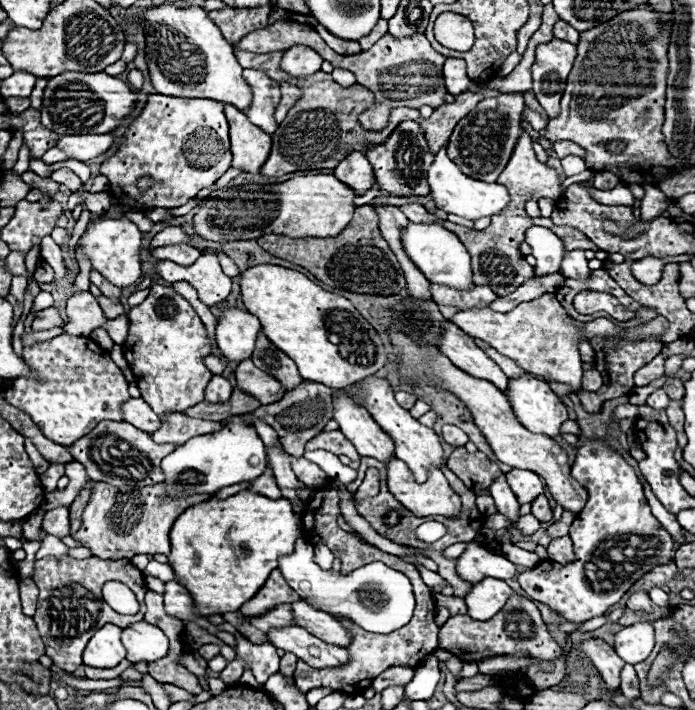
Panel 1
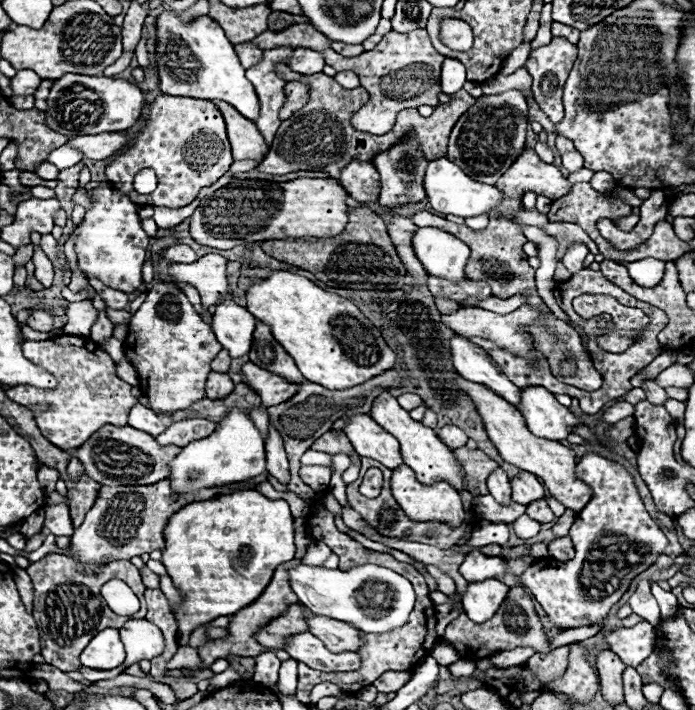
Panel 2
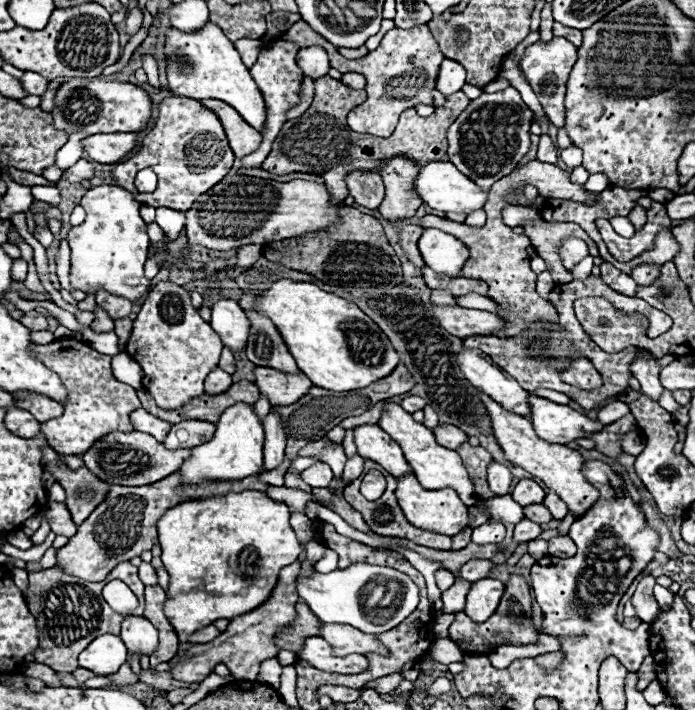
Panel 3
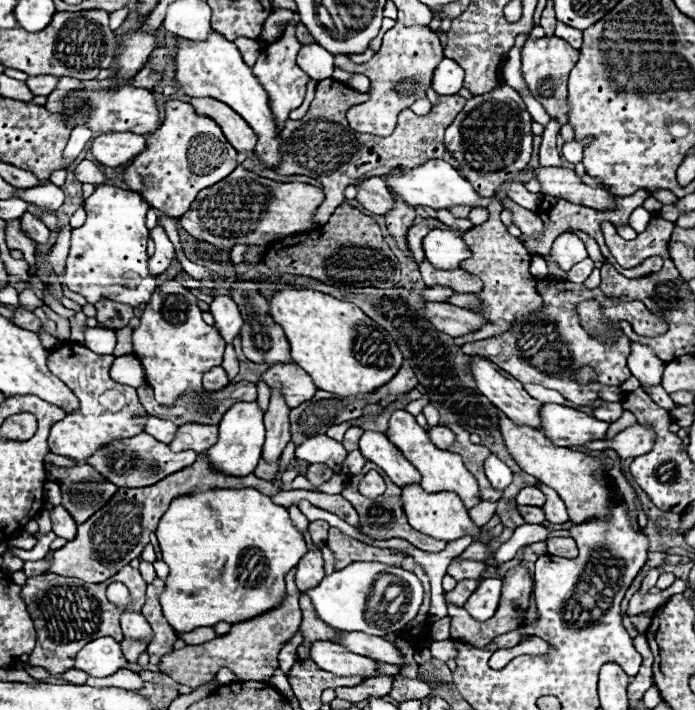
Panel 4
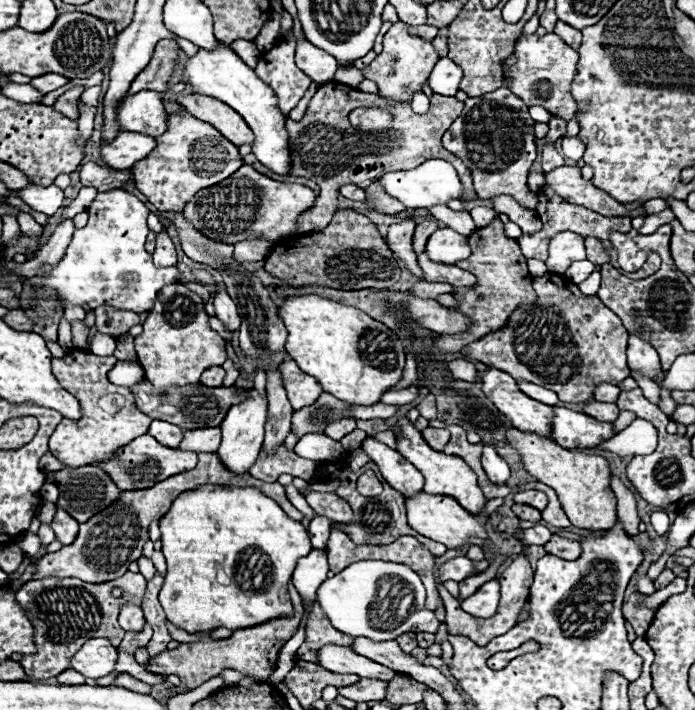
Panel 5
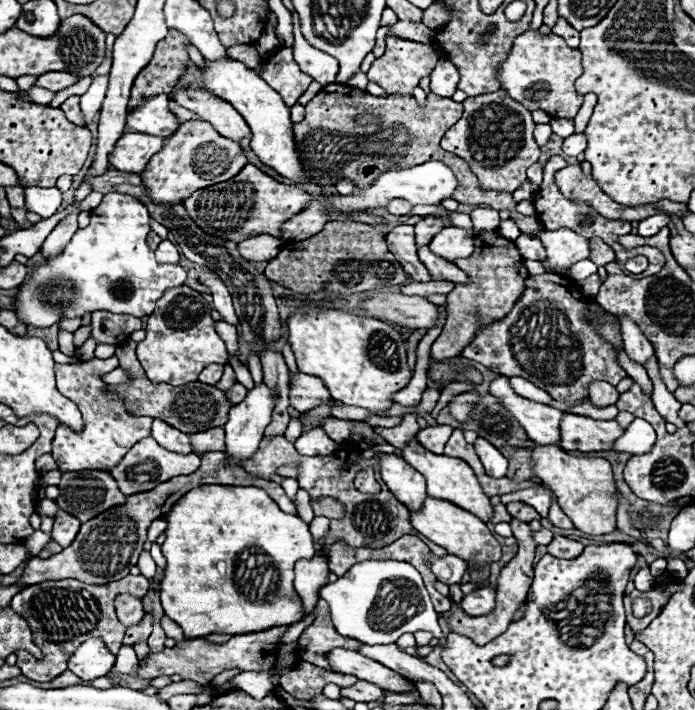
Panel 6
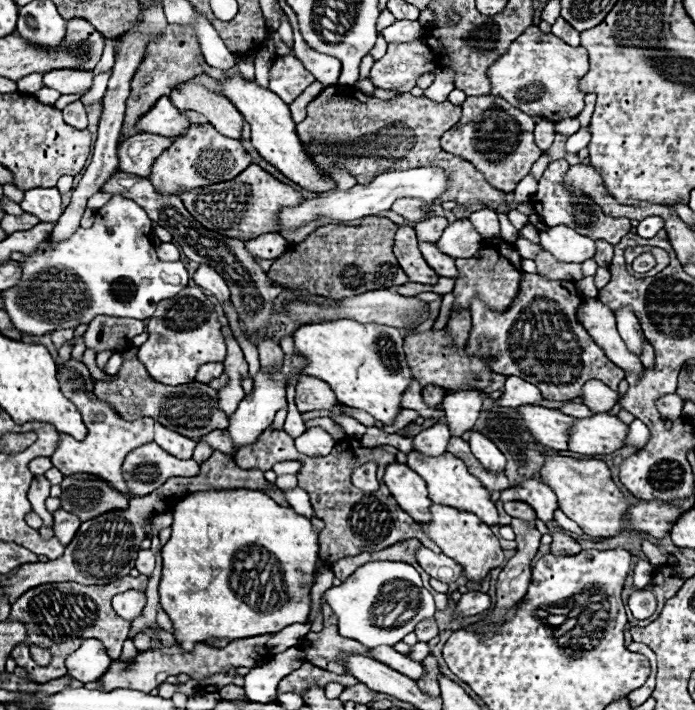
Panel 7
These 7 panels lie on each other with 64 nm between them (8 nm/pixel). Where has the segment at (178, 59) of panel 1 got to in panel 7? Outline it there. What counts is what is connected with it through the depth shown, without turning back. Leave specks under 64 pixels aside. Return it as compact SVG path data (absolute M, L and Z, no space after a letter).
M238 66L224 70L224 78L220 80L220 94L224 94L238 110L240 114L246 118L246 122L252 128L252 146L258 150L258 154L270 162L272 166L276 166L288 180L300 184L306 190L312 192L326 192L330 188L336 188L336 182L332 178L324 178L322 170L316 168L316 164L308 158L306 150L302 148L302 142L296 136L294 130L294 122L288 110L288 104L282 102L278 98L278 94L274 94L270 88L262 88L256 84L256 80L246 80L240 72Z

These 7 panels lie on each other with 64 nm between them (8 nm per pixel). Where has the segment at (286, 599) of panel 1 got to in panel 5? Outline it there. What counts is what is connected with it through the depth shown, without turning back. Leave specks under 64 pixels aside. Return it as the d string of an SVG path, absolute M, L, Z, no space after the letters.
M290 582L288 586L290 590L290 600L294 604L294 614L286 616L286 618L274 618L270 622L266 622L266 626L250 626L246 630L234 630L230 638L224 640L216 640L210 642L210 638L204 638L200 642L192 642L192 644L180 644L176 650L164 650L162 654L158 654L156 658L152 658L146 666L148 672L154 674L164 674L164 676L178 676L182 680L182 684L186 684L190 690L198 688L200 684L208 682L210 678L218 676L222 670L232 668L238 670L242 674L250 674L256 676L256 680L268 682L268 676L276 670L276 658L280 648L292 638L292 634L296 632L296 628L300 626L304 608L302 608L302 598L296 592L294 584Z

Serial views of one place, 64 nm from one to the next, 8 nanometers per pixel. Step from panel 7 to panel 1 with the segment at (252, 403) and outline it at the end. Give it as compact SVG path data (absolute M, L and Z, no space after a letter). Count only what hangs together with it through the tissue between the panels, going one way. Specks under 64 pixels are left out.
M232 416L220 432L196 436L196 438L190 438L190 442L178 446L174 452L170 452L166 458L162 458L160 470L164 474L164 488L166 488L168 498L188 498L194 494L214 494L226 486L258 478L258 474L262 474L266 470L266 446L262 444L262 440L258 438L258 434L252 426L246 426L240 420L240 416Z

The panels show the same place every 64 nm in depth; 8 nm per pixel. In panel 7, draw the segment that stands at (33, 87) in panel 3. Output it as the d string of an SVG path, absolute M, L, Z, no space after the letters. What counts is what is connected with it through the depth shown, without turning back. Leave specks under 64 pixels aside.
M50 70L42 76L46 88L54 88L60 94L88 92L92 86L92 70Z

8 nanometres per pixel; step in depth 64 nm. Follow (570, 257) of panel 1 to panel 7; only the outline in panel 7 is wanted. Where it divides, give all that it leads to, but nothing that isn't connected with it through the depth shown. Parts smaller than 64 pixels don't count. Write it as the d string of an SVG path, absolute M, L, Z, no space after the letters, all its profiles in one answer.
M568 226L546 228L540 232L540 246L558 262L584 262L594 256L594 240L576 234Z

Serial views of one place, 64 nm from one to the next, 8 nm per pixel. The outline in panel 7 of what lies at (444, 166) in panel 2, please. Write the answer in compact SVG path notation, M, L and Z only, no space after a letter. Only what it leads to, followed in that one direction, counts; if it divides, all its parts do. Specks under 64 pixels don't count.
M422 166L422 168L414 168L414 170L396 170L396 172L384 172L380 176L376 176L370 184L356 184L350 190L334 190L332 194L318 194L316 198L308 198L304 200L300 206L290 208L290 210L282 210L278 216L278 226L280 228L298 228L304 226L310 220L318 220L318 218L332 218L332 220L340 220L340 222L348 222L348 220L356 220L356 218L364 218L364 216L372 216L378 214L382 210L390 210L392 202L398 198L418 198L422 202L432 204L434 200L440 198L440 194L444 194L450 186L450 178L446 176L446 172L438 166Z

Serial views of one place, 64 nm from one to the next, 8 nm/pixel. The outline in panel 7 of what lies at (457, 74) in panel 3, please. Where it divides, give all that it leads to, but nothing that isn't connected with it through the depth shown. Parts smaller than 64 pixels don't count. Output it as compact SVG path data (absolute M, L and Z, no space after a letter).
M438 66L434 70L434 82L430 84L430 88L424 90L424 96L432 98L434 102L442 102L442 100L448 100L450 92L454 90L454 82L456 82L456 74L452 68L448 66Z

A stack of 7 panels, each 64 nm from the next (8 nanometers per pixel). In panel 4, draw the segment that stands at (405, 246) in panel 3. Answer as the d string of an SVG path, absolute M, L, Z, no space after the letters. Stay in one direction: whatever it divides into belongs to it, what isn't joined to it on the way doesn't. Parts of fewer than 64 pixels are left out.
M414 224L406 232L406 244L408 244L408 248L410 248L410 252L412 252L412 256L414 256L416 262L422 262L424 260L424 254L422 254L422 238L430 232L430 228L432 226L428 226L428 224Z

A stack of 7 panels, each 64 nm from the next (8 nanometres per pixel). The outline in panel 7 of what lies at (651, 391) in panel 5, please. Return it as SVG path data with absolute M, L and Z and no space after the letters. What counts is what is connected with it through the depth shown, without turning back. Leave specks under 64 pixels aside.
M588 298L578 308L578 318L616 366L622 366L622 370L630 374L644 374L644 366L640 364L640 358L628 352L626 344L622 342L616 330L614 312L608 306L598 302L596 298Z

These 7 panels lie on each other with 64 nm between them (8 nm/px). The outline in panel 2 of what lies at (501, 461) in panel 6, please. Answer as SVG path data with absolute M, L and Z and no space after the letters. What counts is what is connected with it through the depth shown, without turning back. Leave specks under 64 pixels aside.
M502 468L494 470L488 478L488 490L490 494L500 502L500 504L510 504L512 496L510 496L510 480L506 476L506 472Z

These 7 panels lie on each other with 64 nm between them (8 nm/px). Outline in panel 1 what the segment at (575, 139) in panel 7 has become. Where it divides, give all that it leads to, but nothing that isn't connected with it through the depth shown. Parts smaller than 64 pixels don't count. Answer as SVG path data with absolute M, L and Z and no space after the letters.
M566 156L566 158L562 158L562 168L564 168L564 176L568 178L568 176L576 176L576 174L584 172L586 162L578 156Z

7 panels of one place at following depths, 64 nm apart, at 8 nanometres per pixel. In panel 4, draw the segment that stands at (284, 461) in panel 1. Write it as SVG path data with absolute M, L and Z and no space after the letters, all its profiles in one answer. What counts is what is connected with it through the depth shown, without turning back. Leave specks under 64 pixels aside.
M274 390L270 398L270 406L264 414L266 426L266 442L262 450L262 458L266 462L278 462L282 450L290 442L290 428L288 428L288 406L284 398Z

